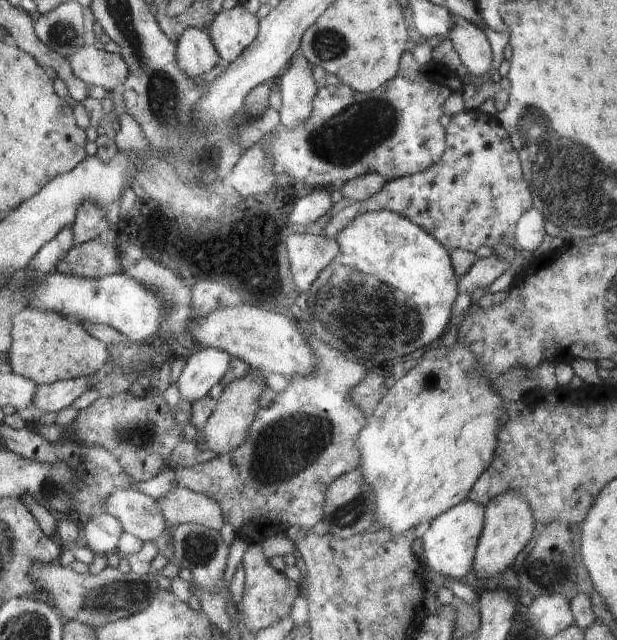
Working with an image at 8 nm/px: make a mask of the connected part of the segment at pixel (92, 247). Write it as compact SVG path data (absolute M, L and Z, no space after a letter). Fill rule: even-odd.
M113 236L77 241L56 264L56 271L96 281L106 275L122 273L124 268L120 264L114 243Z

